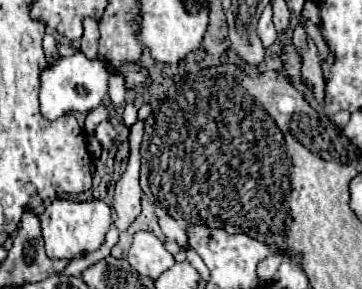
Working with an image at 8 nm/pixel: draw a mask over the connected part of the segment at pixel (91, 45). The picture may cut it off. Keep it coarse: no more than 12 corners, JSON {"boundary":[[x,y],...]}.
{"boundary":[[91,17],[83,19],[81,51],[97,57],[99,29]]}

